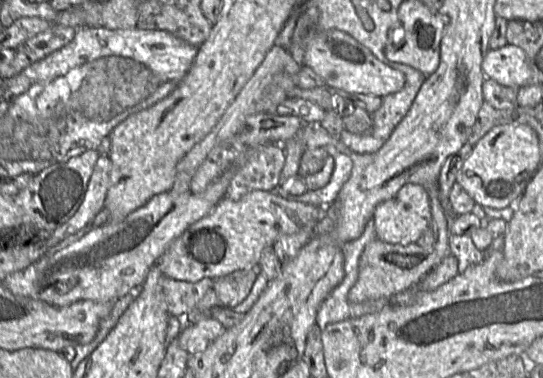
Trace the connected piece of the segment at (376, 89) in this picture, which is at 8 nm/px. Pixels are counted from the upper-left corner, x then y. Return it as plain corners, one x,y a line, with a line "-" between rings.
338,29
315,32
307,45
304,65
322,77
326,85
350,94
383,98
400,91
405,85
405,76
401,71
381,62
367,47

